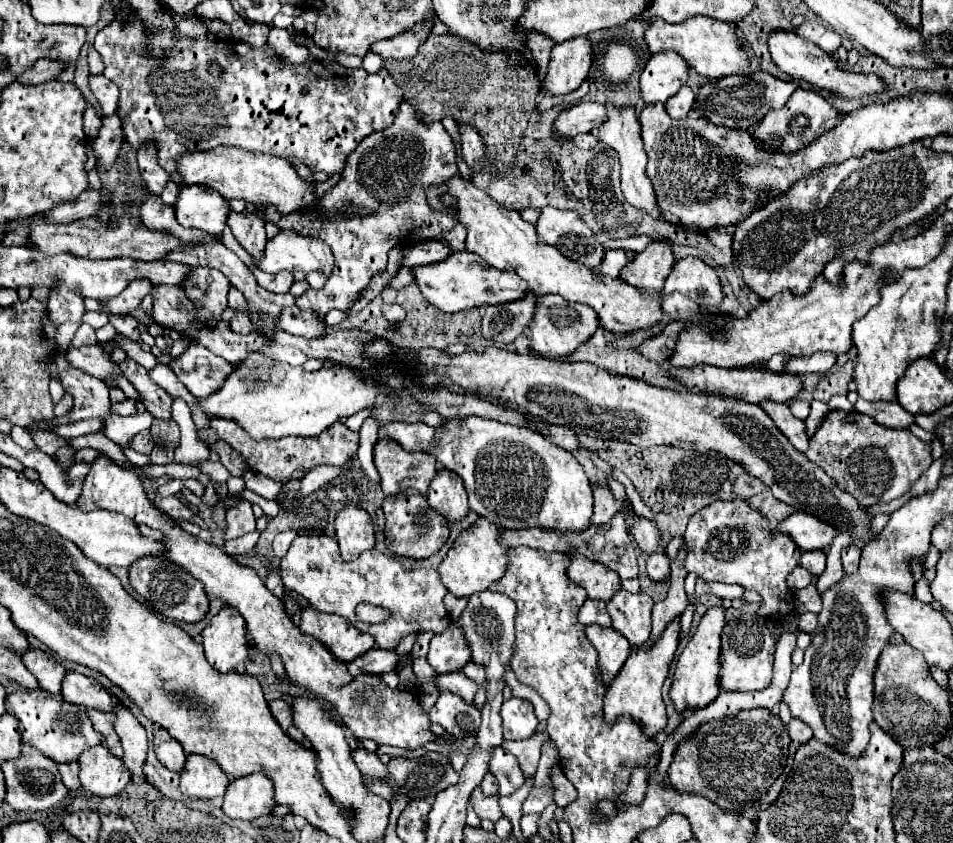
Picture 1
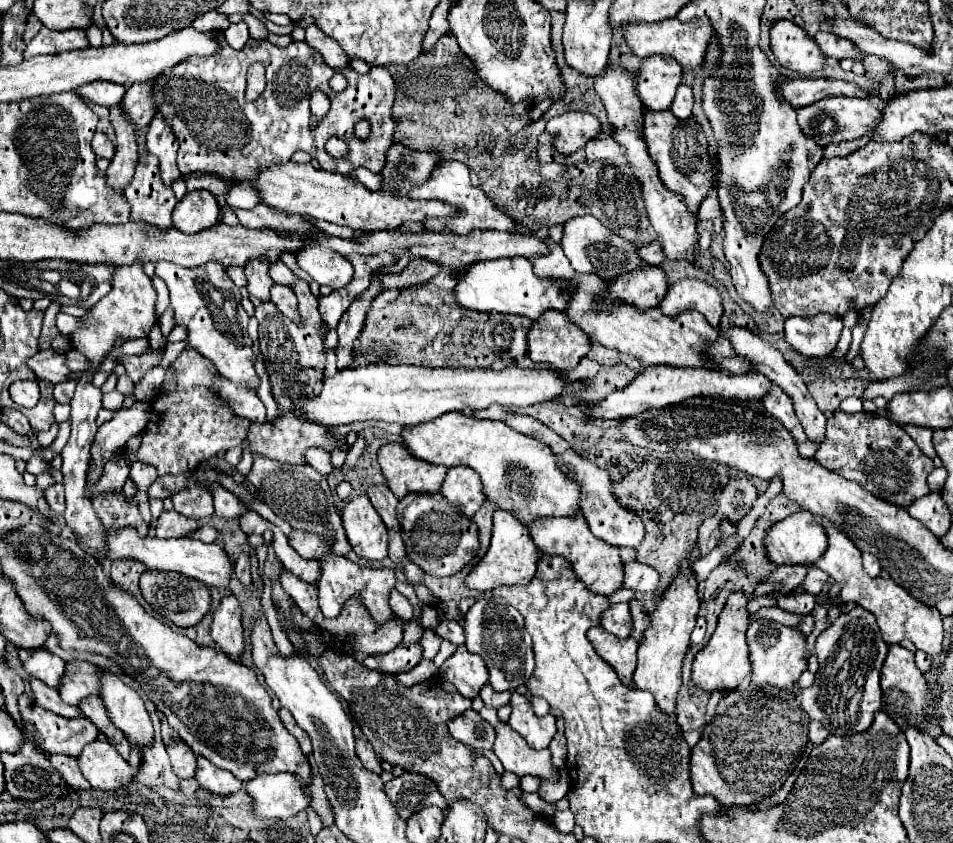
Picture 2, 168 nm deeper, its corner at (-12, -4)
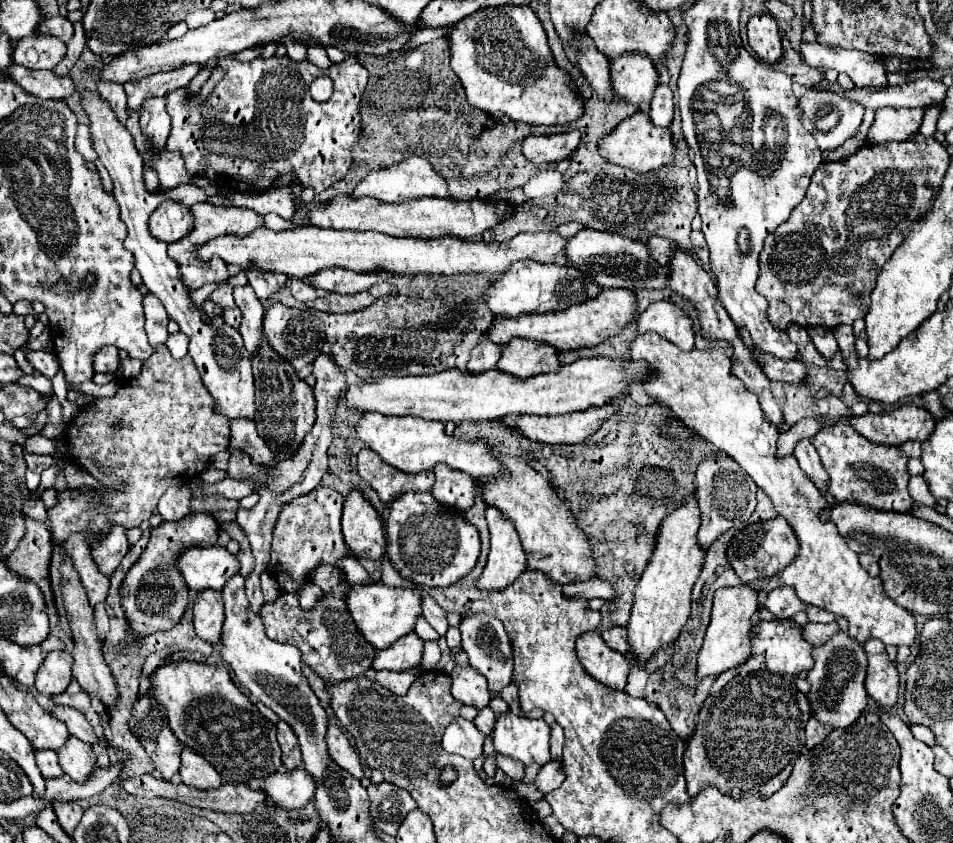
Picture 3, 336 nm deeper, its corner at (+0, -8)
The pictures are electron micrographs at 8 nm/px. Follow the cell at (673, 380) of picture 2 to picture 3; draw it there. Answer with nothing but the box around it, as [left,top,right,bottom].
[506,405,612,445]

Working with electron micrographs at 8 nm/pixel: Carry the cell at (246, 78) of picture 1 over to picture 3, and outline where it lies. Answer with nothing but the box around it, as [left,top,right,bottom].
[166,55,368,193]

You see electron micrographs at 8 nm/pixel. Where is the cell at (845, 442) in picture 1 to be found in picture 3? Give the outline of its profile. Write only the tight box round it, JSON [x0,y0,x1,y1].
[814,417,912,513]

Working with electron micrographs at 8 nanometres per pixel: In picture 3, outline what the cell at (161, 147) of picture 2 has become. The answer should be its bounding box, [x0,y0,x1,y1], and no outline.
[140,97,170,149]

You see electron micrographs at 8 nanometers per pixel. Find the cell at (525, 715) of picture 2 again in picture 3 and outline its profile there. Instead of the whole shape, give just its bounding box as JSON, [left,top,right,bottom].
[494,713,552,765]

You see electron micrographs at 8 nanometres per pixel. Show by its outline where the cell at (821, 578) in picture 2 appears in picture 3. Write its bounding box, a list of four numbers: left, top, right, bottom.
[764,587,806,619]

